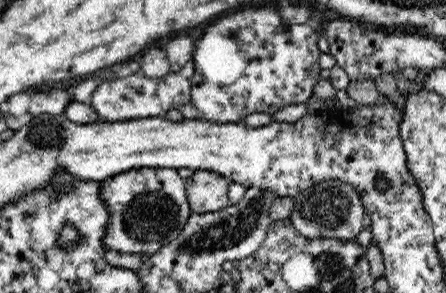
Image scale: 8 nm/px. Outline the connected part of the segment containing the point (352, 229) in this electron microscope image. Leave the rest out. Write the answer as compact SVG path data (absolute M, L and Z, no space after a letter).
M335 178L315 183L295 196L294 210L289 218L293 222L293 227L309 239L356 239L359 231L364 228L365 213L365 206L356 187Z

